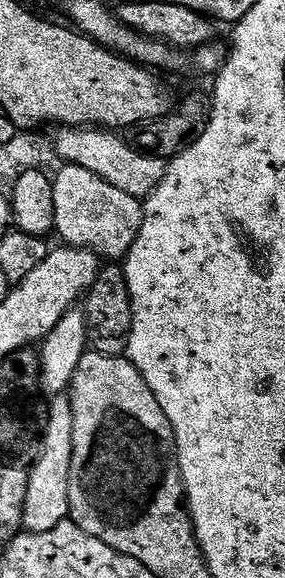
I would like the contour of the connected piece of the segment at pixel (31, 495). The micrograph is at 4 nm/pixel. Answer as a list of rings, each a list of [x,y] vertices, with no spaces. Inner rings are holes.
[[[55,396],[50,399],[51,410],[49,406],[49,413],[45,418],[45,425],[43,428],[43,436],[41,445],[39,447],[39,456],[35,459],[31,475],[29,476],[29,492],[25,492],[25,512],[23,513],[23,530],[29,534],[40,534],[41,532],[49,532],[49,528],[57,528],[57,524],[68,521],[69,518],[69,468],[73,460],[73,412],[71,411],[71,400],[67,396]]]

